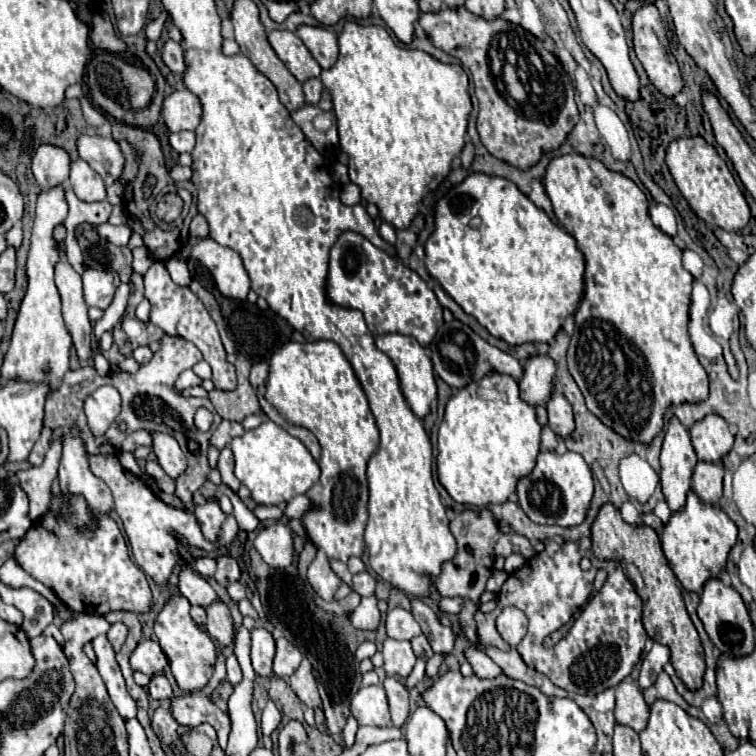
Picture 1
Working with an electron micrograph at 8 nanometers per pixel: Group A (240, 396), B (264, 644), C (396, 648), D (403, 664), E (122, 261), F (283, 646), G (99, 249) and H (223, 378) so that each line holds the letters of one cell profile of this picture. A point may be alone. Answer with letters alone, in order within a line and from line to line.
A
B
C D
E G
F
H

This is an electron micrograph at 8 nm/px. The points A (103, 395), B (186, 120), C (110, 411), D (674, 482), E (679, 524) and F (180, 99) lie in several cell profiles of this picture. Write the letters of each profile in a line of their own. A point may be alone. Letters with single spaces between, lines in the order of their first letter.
A C
B F
D
E

